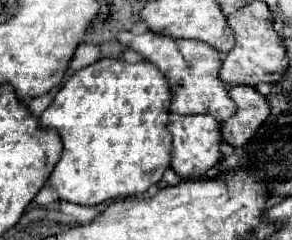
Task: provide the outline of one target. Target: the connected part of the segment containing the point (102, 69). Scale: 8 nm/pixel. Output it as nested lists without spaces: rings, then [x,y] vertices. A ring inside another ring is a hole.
[[[99,59],[73,73],[39,117],[39,125],[57,131],[63,143],[63,155],[47,179],[47,185],[55,189],[59,201],[99,205],[117,197],[127,199],[135,193],[143,195],[151,185],[159,183],[171,161],[171,135],[165,129],[169,99],[171,95],[165,77],[147,61],[125,63],[121,59]]]

